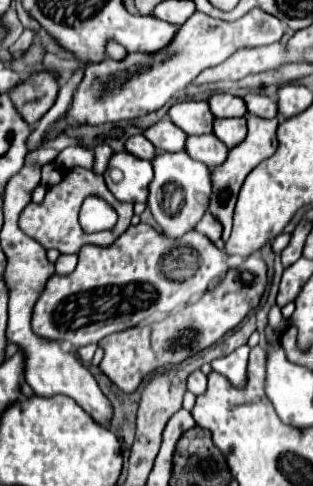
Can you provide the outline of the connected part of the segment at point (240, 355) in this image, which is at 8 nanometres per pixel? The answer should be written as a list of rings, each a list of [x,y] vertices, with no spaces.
[[[243,345],[225,358],[216,358],[210,362],[212,370],[224,374],[226,378],[230,378],[230,382],[238,388],[244,386],[246,382],[246,370],[248,365],[250,347]]]

